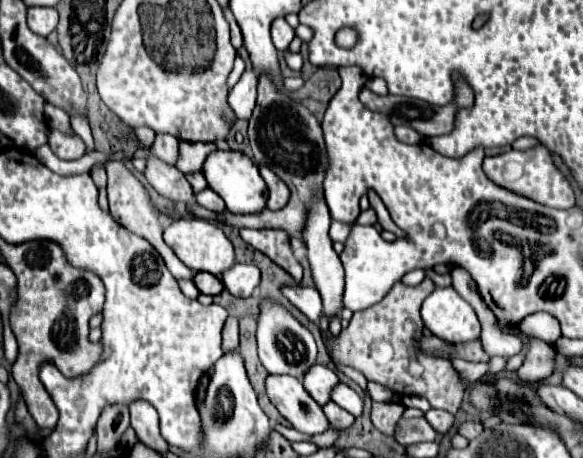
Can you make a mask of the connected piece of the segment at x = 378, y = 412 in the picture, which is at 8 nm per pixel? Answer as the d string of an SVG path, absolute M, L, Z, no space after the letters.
M373 402L371 410L371 422L375 424L377 430L381 430L387 436L395 436L395 424L399 422L405 406L401 402L387 402L387 404L377 404Z

